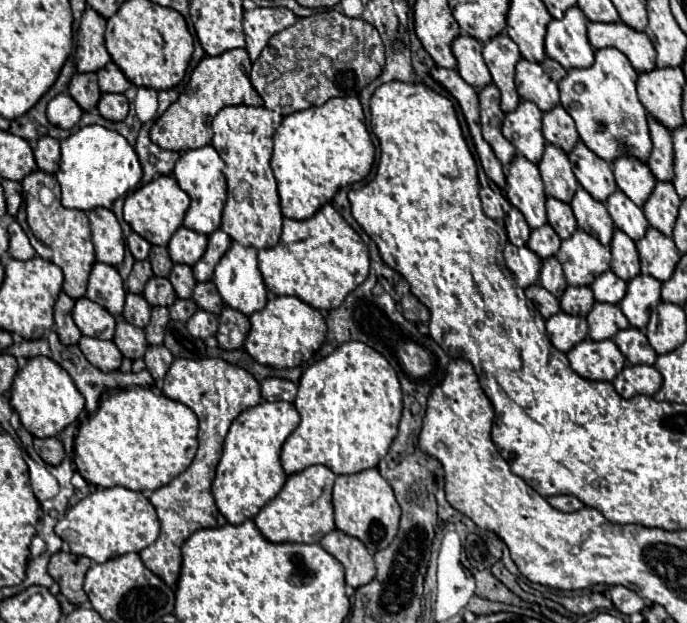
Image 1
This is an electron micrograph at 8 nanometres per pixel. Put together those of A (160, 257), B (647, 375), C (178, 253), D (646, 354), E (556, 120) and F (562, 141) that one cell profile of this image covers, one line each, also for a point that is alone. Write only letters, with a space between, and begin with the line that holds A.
A
B
C
D
E F

